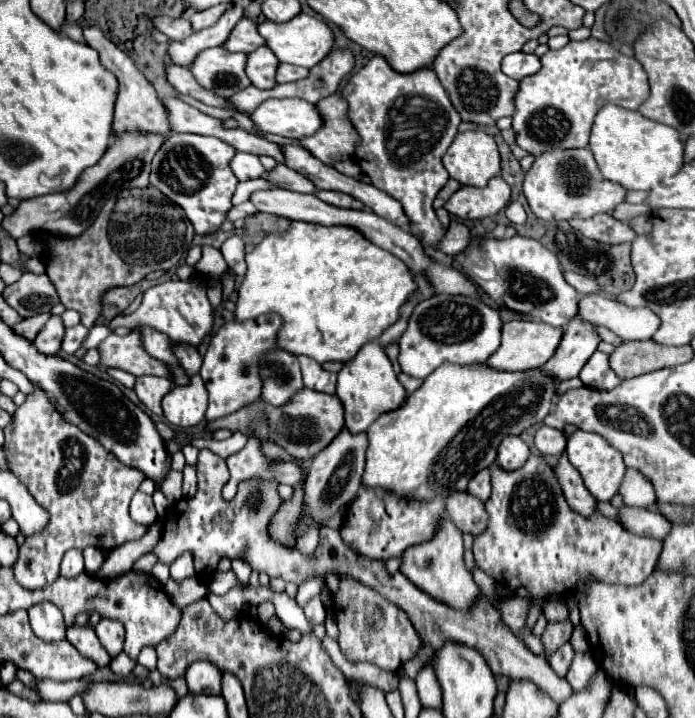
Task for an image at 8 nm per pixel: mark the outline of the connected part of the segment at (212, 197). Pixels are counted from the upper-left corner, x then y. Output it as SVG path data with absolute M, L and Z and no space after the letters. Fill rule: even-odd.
M172 132L172 136L160 146L152 160L150 184L172 202L182 206L196 234L216 232L218 224L224 222L224 212L228 212L232 206L230 198L238 184L228 166L234 154L236 150L218 138Z

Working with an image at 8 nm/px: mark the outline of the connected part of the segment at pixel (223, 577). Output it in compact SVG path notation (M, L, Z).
M232 570L227 572L215 571L208 586L209 591L216 595L224 595L234 587L243 587Z

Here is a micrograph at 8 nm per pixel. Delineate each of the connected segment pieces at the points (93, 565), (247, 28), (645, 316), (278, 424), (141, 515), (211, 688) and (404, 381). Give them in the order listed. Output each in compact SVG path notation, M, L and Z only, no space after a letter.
M88 546L88 548L84 550L84 560L86 560L86 570L88 570L88 572L96 572L96 570L100 568L102 560L104 560L102 550Z
M246 16L232 30L228 44L224 44L224 48L228 48L230 52L246 52L246 54L254 52L260 46L264 46L264 40L260 38L258 22L254 18L246 18Z
M598 294L580 298L580 320L592 326L606 326L622 340L648 340L660 328L660 318L652 310L632 308Z
M304 386L282 406L256 402L256 404L250 404L250 406L234 412L234 414L228 414L220 420L210 420L210 422L206 422L206 434L220 430L220 428L228 428L232 432L238 432L238 430L244 432L246 438L256 438L256 434L250 430L250 426L256 420L264 420L264 418L268 420L268 426L270 426L266 442L278 444L292 458L304 460L304 462L310 462L314 456L318 456L332 442L332 438L344 428L344 408L340 404L340 398L330 396L330 394L320 394L320 392Z
M136 492L130 502L130 516L138 524L152 524L156 520L156 508L150 494Z
M204 660L204 662L190 664L184 678L192 694L220 694L222 692L222 672L212 662Z
M400 372L400 374L398 374L398 380L400 380L400 384L404 386L404 390L406 390L408 394L412 394L414 390L418 390L418 388L422 386L422 380L410 378L410 376L408 376L408 374L404 374L404 372Z

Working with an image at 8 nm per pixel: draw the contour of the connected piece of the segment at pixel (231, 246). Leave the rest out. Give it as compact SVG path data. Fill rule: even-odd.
M234 235L227 239L220 249L227 265L230 265L230 270L236 275L243 277L247 271L247 265L244 260L244 247L245 244L243 240L239 238L239 236Z

